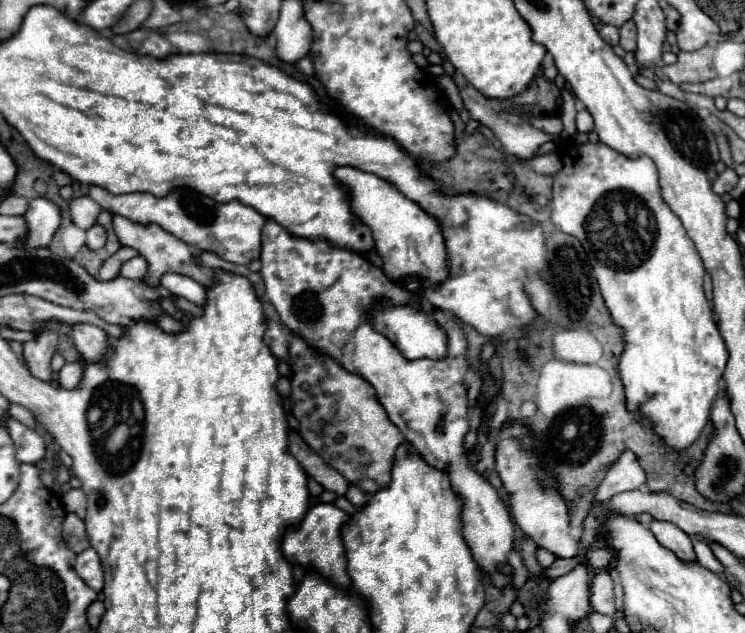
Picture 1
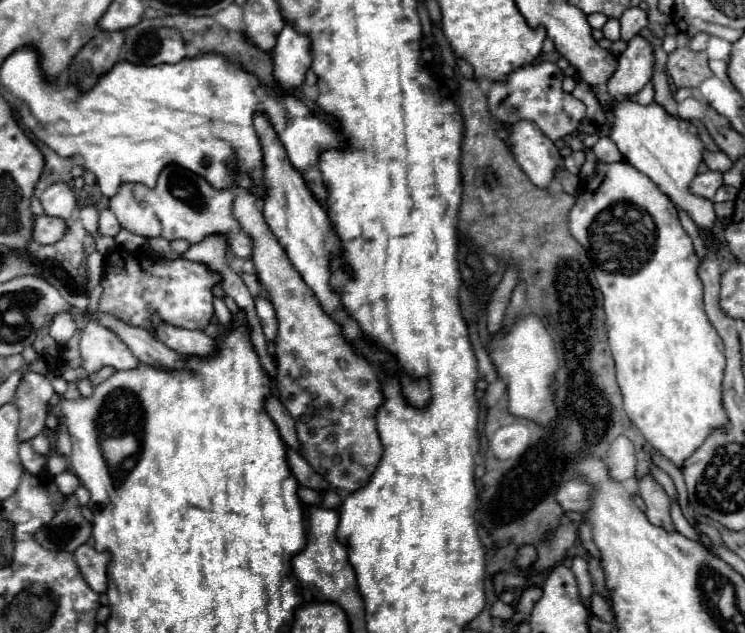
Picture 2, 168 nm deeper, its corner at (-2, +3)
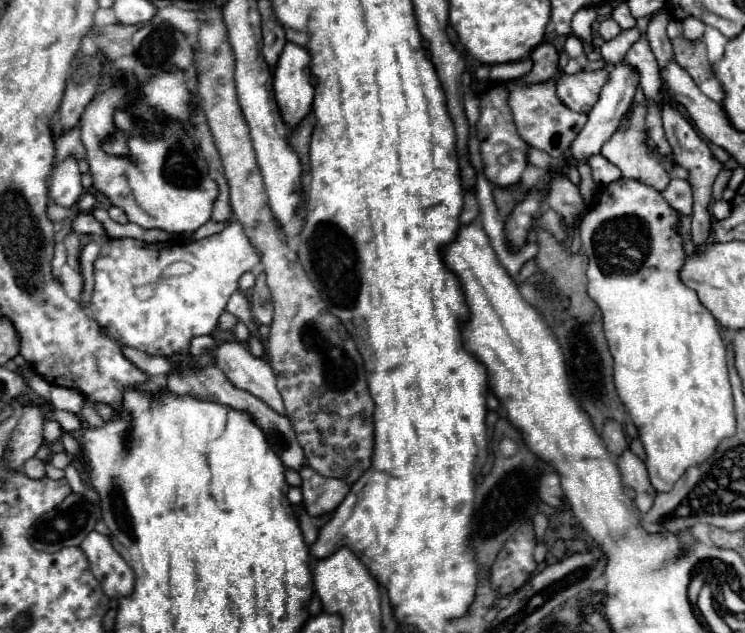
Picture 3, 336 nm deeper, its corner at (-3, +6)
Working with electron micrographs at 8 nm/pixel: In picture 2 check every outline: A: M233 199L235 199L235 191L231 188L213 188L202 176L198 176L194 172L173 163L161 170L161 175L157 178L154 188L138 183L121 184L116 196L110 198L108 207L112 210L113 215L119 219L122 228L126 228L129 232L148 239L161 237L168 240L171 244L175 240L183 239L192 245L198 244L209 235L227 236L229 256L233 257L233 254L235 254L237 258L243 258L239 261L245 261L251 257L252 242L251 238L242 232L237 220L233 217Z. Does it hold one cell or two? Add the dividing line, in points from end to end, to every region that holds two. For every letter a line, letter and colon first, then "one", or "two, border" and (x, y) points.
A: one

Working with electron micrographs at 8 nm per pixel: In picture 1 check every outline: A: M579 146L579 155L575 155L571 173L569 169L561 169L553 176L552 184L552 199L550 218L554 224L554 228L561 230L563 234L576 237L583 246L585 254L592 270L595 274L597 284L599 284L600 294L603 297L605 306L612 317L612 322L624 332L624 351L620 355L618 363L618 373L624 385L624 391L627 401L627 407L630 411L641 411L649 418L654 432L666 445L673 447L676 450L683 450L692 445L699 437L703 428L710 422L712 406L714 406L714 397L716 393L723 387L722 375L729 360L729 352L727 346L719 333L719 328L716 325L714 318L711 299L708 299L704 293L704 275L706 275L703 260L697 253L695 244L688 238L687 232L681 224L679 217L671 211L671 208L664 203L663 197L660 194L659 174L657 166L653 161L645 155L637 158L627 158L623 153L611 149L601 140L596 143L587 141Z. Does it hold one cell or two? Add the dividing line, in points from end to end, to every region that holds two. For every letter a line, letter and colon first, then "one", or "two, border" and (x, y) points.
A: one

